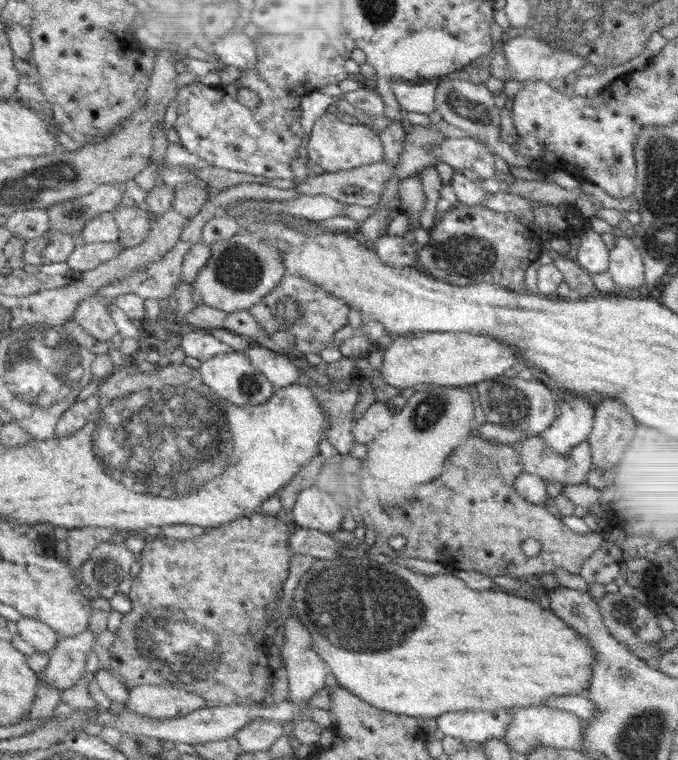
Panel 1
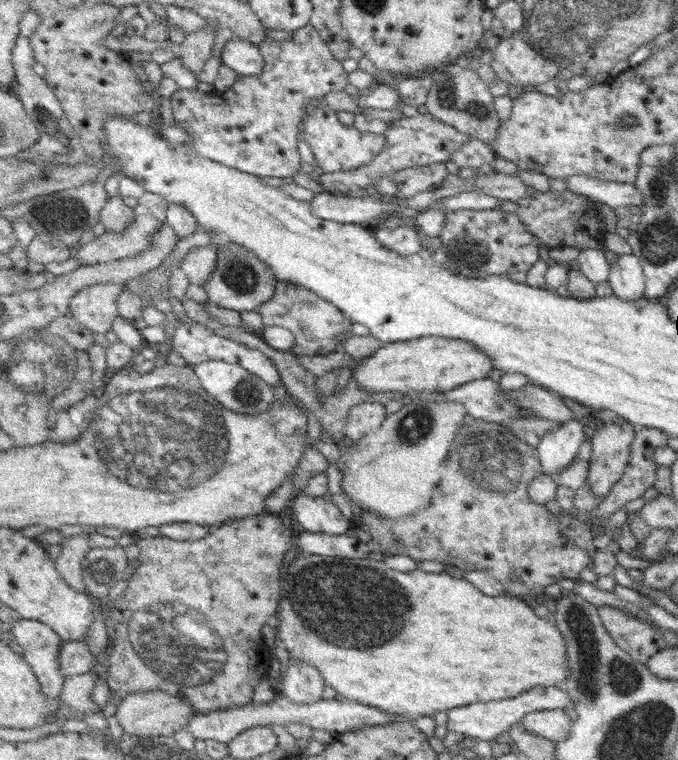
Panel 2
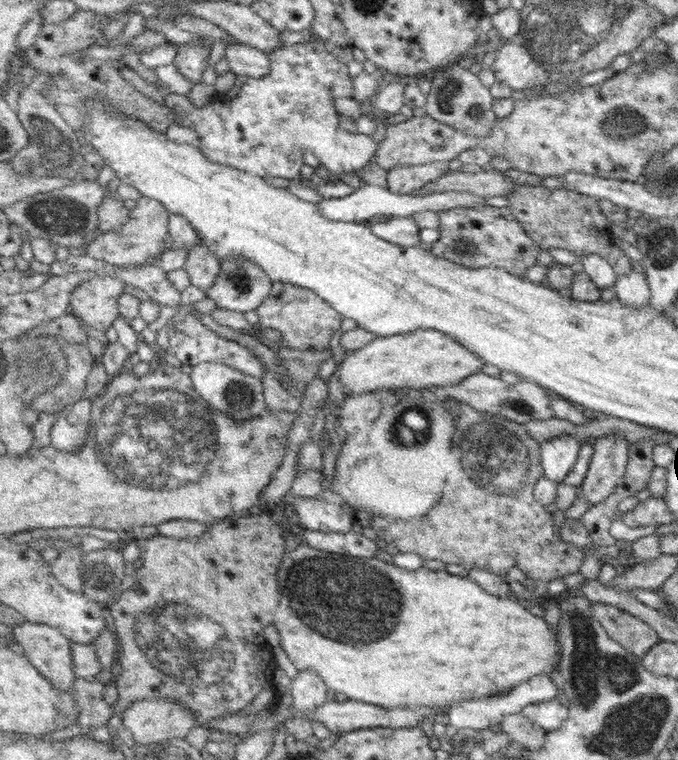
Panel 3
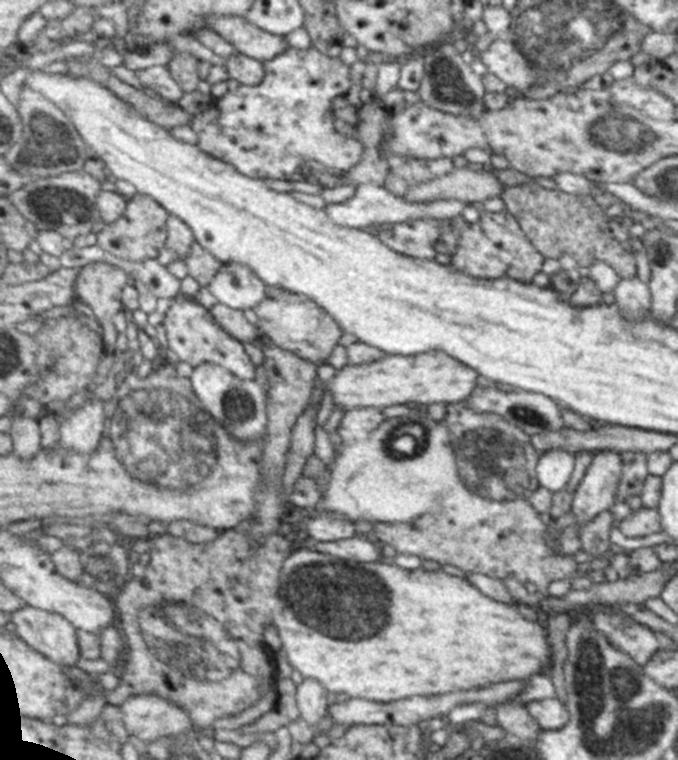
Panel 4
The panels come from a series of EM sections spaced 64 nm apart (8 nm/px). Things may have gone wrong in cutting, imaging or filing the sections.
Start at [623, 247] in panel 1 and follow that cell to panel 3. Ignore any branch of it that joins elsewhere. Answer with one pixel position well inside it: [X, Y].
[633, 290]

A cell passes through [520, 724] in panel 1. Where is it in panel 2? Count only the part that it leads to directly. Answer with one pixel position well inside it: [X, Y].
[556, 725]

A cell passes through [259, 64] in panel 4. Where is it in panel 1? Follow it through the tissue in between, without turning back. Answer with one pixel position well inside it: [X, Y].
[239, 50]

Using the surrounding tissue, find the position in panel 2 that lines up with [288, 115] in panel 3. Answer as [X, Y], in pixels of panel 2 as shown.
[285, 114]

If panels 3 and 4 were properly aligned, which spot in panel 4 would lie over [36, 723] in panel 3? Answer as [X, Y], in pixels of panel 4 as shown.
[32, 705]

